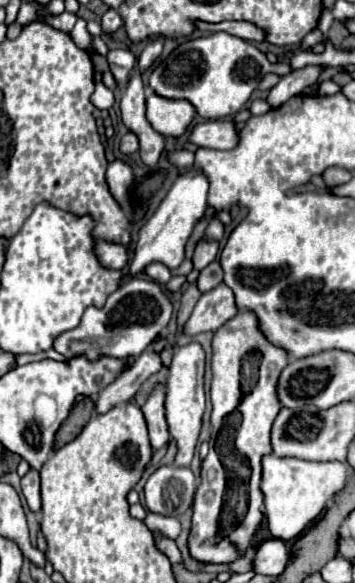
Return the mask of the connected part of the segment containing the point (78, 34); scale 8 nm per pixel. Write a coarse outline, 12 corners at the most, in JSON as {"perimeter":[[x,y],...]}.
{"perimeter":[[77,19],[71,39],[81,49],[91,49],[85,19]]}

